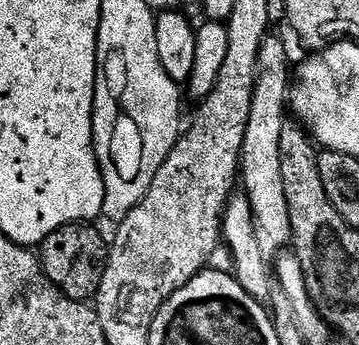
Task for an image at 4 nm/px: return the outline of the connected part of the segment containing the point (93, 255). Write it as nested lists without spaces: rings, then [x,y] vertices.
[[[89,223],[62,225],[54,233],[47,235],[39,246],[41,266],[47,279],[51,279],[51,283],[55,283],[59,291],[76,301],[88,302],[96,298],[97,288],[101,286],[105,274],[105,265],[109,261],[107,237],[93,228],[97,227]]]

